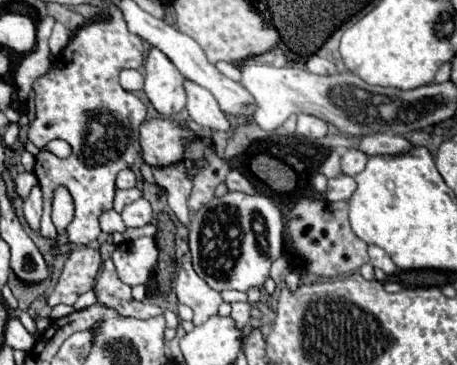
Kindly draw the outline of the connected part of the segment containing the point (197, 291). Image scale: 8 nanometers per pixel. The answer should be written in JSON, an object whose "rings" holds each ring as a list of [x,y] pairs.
{"rings":[[[189,256],[181,258],[181,268],[177,274],[175,292],[177,292],[179,302],[193,310],[193,314],[195,314],[193,324],[195,326],[203,324],[207,318],[217,314],[217,308],[223,302],[221,294],[217,290],[209,288],[207,282],[203,282],[203,278],[199,278],[195,274]]]}

